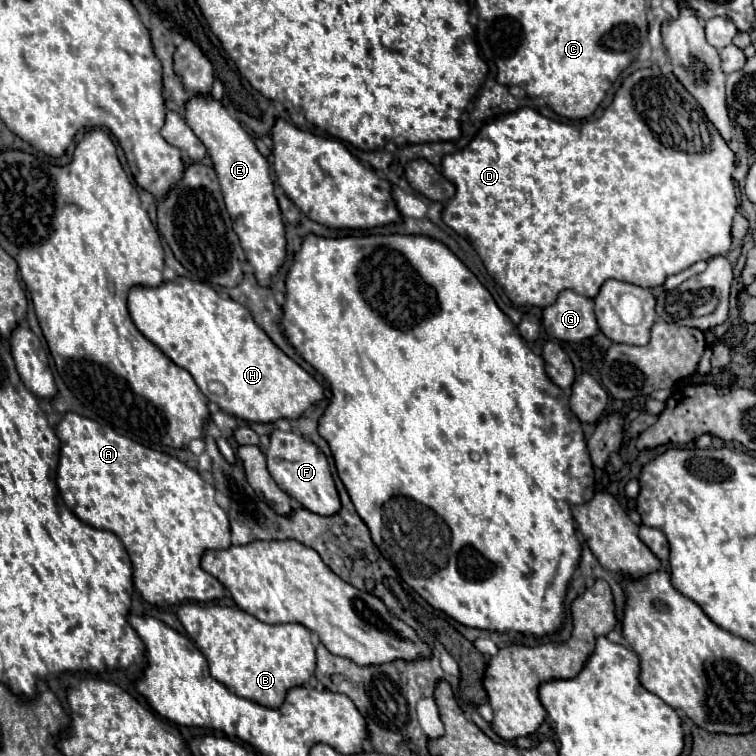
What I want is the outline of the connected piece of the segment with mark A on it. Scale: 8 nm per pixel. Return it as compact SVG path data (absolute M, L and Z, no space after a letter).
M66 413L66 415L62 417L62 421L54 427L54 431L56 431L56 435L58 435L60 443L62 443L62 447L60 447L60 463L58 463L58 479L56 479L56 483L58 483L58 489L60 489L60 493L62 493L64 503L66 503L68 509L70 509L76 517L80 517L84 523L88 523L88 525L92 525L92 527L96 527L96 529L112 531L112 533L116 533L116 535L120 537L120 541L124 543L124 547L126 547L126 551L128 551L128 555L130 555L130 561L132 561L134 587L136 587L136 591L138 591L148 603L158 605L158 607L170 607L170 605L182 603L182 601L202 601L202 603L204 603L204 601L212 601L212 599L224 597L224 587L222 587L222 583L200 569L200 555L202 555L202 551L206 551L206 549L226 549L226 547L230 547L228 515L226 515L226 511L216 503L216 499L214 499L216 491L212 489L212 485L206 483L206 481L200 477L198 471L186 467L182 461L178 461L176 457L172 457L172 455L168 455L168 453L162 453L162 451L154 451L154 449L150 449L150 447L144 447L144 445L132 441L130 437L124 437L124 435L116 433L110 425L102 427L100 423L96 423L96 421L88 419L88 417L82 417L82 415L78 415L78 413Z

